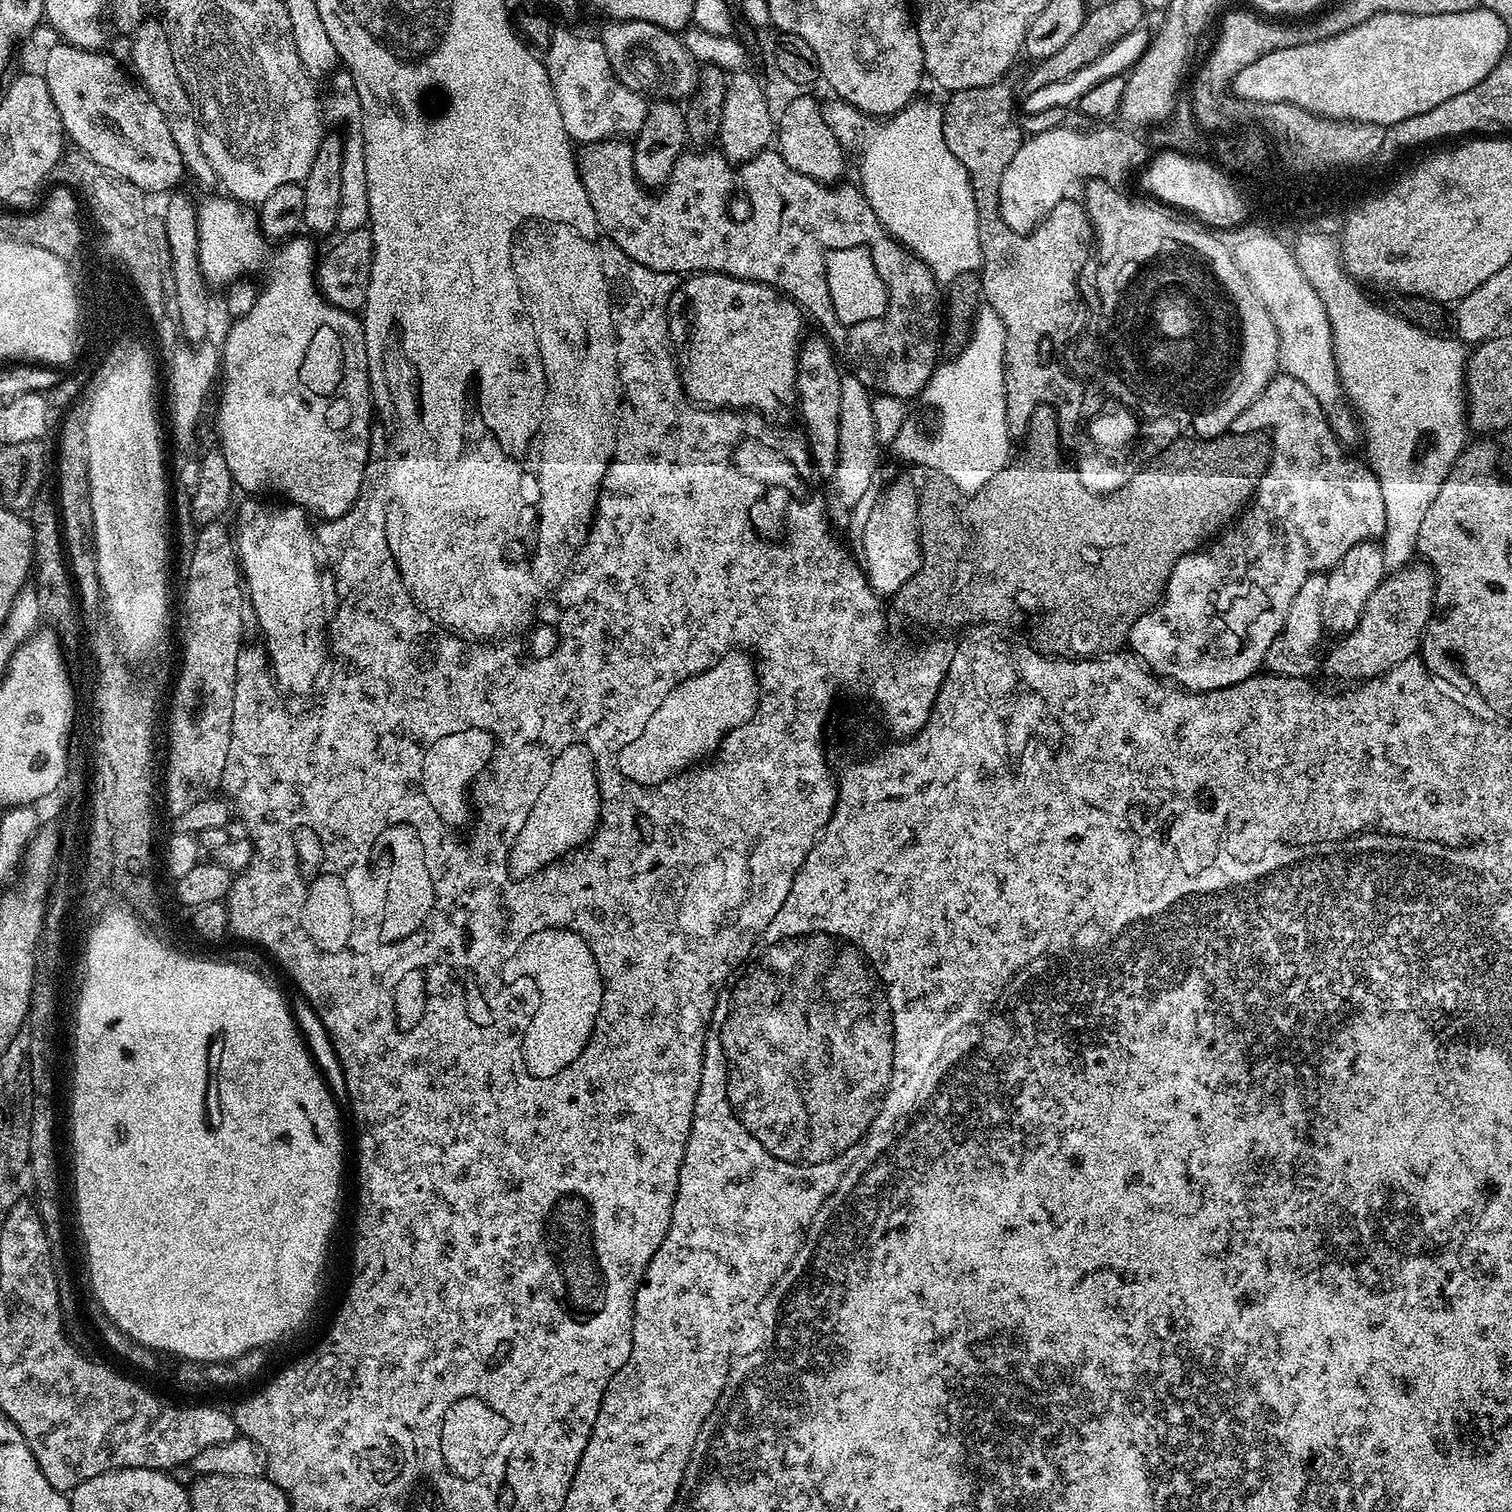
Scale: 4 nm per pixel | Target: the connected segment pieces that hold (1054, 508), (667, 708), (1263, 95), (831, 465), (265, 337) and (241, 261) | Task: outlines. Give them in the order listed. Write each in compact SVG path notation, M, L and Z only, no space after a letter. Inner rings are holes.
M1040 404L1034 410L1027 433L1022 440L1024 453L1017 460L1015 457L1002 470L998 470L998 474L994 474L994 478L990 478L990 482L986 482L982 490L965 494L943 478L932 478L924 489L922 487L919 489L917 522L921 550L920 571L894 595L897 610L906 619L913 620L913 625L952 626L963 623L963 620L1005 619L1009 623L1021 624L1021 627L1028 628L1035 637L1036 644L1039 644L1040 648L1052 649L1052 652L1091 652L1096 648L1106 648L1112 654L1119 653L1127 645L1134 622L1138 622L1142 614L1146 614L1160 603L1172 568L1183 556L1191 556L1201 545L1211 541L1217 533L1227 529L1234 518L1241 515L1242 509L1255 496L1256 487L1272 460L1271 439L1252 430L1241 431L1241 436L1232 436L1233 434L1215 436L1204 444L1178 444L1175 448L1165 450L1163 455L1154 458L1145 468L1140 468L1139 471L1129 475L1124 481L1129 487L1120 492L1119 496L1101 501L1096 492L1084 488L1077 469L1064 461L1064 456L1060 453L1060 428L1056 425L1056 414L1057 409L1051 404Z
M730 650L713 668L691 676L666 694L662 706L650 714L646 730L642 730L634 742L622 746L616 755L620 773L632 783L645 786L672 779L680 764L688 764L692 756L700 756L704 748L712 748L712 740L716 740L728 724L744 720L744 716L752 712L752 700L756 700L752 668L748 668L748 660L744 660L744 650Z
M1479 6L1470 10L1462 10L1461 13L1410 14L1379 12L1368 21L1364 21L1353 28L1348 28L1342 33L1312 41L1309 44L1274 49L1272 53L1263 54L1262 58L1258 58L1256 62L1246 66L1241 73L1237 74L1236 79L1231 81L1230 88L1232 92L1233 90L1237 92L1235 95L1241 101L1256 101L1262 105L1268 103L1297 104L1299 107L1325 120L1342 120L1358 124L1387 126L1402 122L1414 114L1422 114L1426 110L1434 110L1434 106L1446 102L1446 98L1454 98L1454 94L1462 94L1466 90L1478 86L1478 82L1482 82L1482 78L1486 78L1486 74L1490 74L1490 70L1497 68L1505 59L1504 51L1508 48L1508 35L1510 35L1510 29L1504 19L1497 12L1491 12L1489 8Z
M823 335L811 336L801 343L800 356L796 359L795 393L798 395L798 404L800 400L800 416L804 419L805 428L803 431L806 433L810 459L815 471L820 471L826 478L832 478L838 462L842 372L836 369L838 356L833 345Z
M297 234L291 238L285 239L283 243L277 247L281 248L268 260L268 281L265 282L264 289L262 287L259 289L256 301L250 306L250 310L246 315L231 321L232 329L229 330L228 337L224 340L224 385L220 388L220 405L216 408L216 432L220 435L218 447L226 458L226 466L230 466L233 485L235 485L239 491L241 488L242 491L248 492L244 494L268 494L264 492L277 492L277 494L280 495L277 497L298 505L298 507L304 509L305 512L311 514L313 517L321 516L319 519L327 522L329 520L337 520L340 516L345 516L347 512L356 505L356 499L360 497L361 491L364 488L364 471L368 465L368 443L370 442L370 434L372 433L371 427L374 423L374 405L372 402L372 393L368 386L368 355L366 354L363 323L361 323L353 313L344 312L340 308L336 308L334 305L328 303L324 295L320 293L320 289L316 287L318 251L316 252L315 246L312 245L307 238L309 239L307 235Z
M208 194L204 201L201 199L196 209L200 275L204 277L209 285L224 284L223 286L228 286L233 282L239 281L243 277L240 276L243 272L252 272L263 262L266 237L260 231L260 221L257 213L249 205L241 204L240 201L233 200L227 194L219 194L220 196L212 195L216 194Z

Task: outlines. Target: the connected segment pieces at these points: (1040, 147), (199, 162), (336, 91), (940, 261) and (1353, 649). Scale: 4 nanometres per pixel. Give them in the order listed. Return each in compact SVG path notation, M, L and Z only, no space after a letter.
M1127 127L1124 128L1096 128L1093 132L1075 132L1072 128L1048 128L1045 132L1030 137L1029 140L1027 137L1014 154L1010 166L1006 166L1004 177L1000 183L1000 210L1006 225L1011 230L1021 233L1034 231L1036 226L1043 223L1054 208L1058 206L1060 200L1069 195L1068 187L1079 176L1120 182L1120 179L1131 168L1137 167L1136 169L1139 169L1146 160L1144 144L1134 133L1127 132L1127 130L1132 130Z
M146 18L131 33L132 39L132 68L135 79L141 88L147 92L148 97L154 102L154 106L158 106L158 110L162 110L164 121L166 122L166 130L170 130L170 138L174 138L174 146L178 146L178 154L182 154L182 162L190 176L194 176L198 183L205 184L208 190L217 187L216 171L214 166L210 166L210 158L206 158L206 154L202 154L202 146L200 145L200 127L196 121L196 113L192 110L192 99L186 94L186 86L182 86L182 78L178 78L178 66L174 66L174 54L172 47L168 41L168 30L164 27L159 19L152 20Z
M347 70L333 71L328 82L328 93L323 93L322 96L322 112L329 125L339 126L343 132L342 206L338 206L336 227L341 233L346 233L365 227L370 214L370 190L366 186L366 154L362 130L362 102L358 98L358 86L354 86L354 78Z
M832 98L829 104L823 105L824 121L828 123L829 128L834 130L834 134L845 146L851 146L856 143L860 147L860 181L859 187L862 189L866 202L870 202L870 210L874 210L874 214L882 222L888 233L894 239L899 240L903 247L907 248L912 255L919 258L924 265L936 275L937 281L950 282L954 278L958 278L964 272L976 272L981 267L981 258L979 250L979 234L978 234L978 210L974 202L974 194L972 193L972 184L968 181L968 172L962 166L962 162L958 162L958 158L954 158L954 154L950 154L950 146L946 146L946 138L944 137L944 109L938 103L932 100L913 99L912 103L907 104L900 112L887 118L873 118L865 113L859 112L852 104L848 104L839 98Z
M1414 562L1397 572L1388 574L1370 594L1361 620L1354 626L1352 632L1341 639L1344 641L1325 658L1324 662L1322 660L1322 672L1324 668L1325 674L1332 680L1363 682L1389 672L1404 660L1413 659L1421 647L1428 624L1432 621L1432 603L1435 597L1436 577L1432 575L1432 569L1422 562Z

